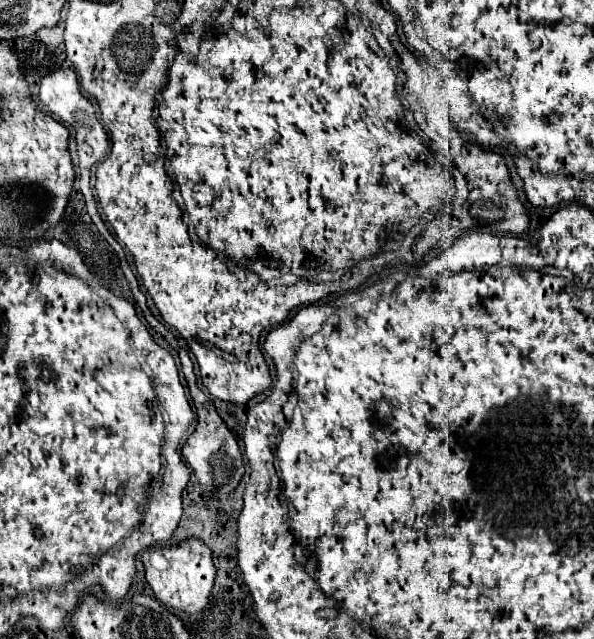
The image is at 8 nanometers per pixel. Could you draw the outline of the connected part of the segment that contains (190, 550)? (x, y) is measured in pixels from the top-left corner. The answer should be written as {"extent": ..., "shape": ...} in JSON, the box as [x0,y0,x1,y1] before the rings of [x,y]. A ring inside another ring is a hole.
{"extent":[141,539,217,615],"shape":[[[187,539],[179,547],[159,547],[143,551],[141,555],[145,565],[145,579],[151,585],[155,599],[159,599],[163,605],[183,611],[187,615],[201,613],[209,605],[209,595],[213,589],[213,581],[217,575],[217,569],[211,559],[211,549],[203,545],[199,539]]]}

